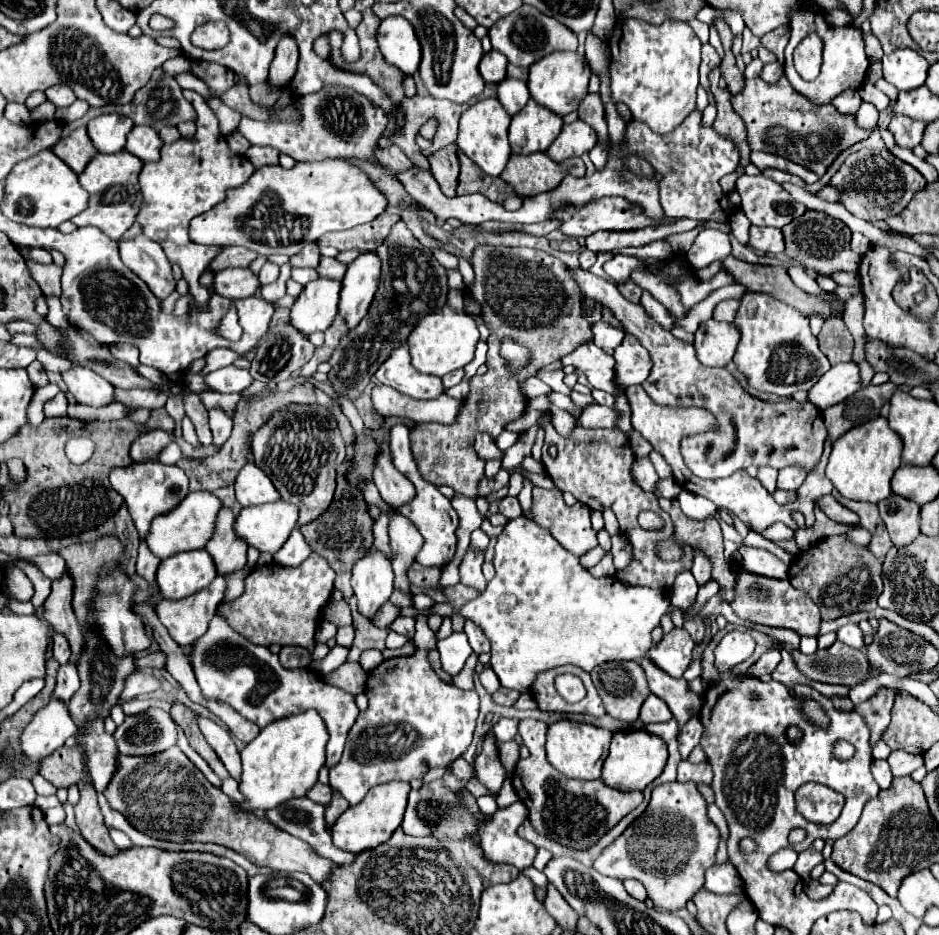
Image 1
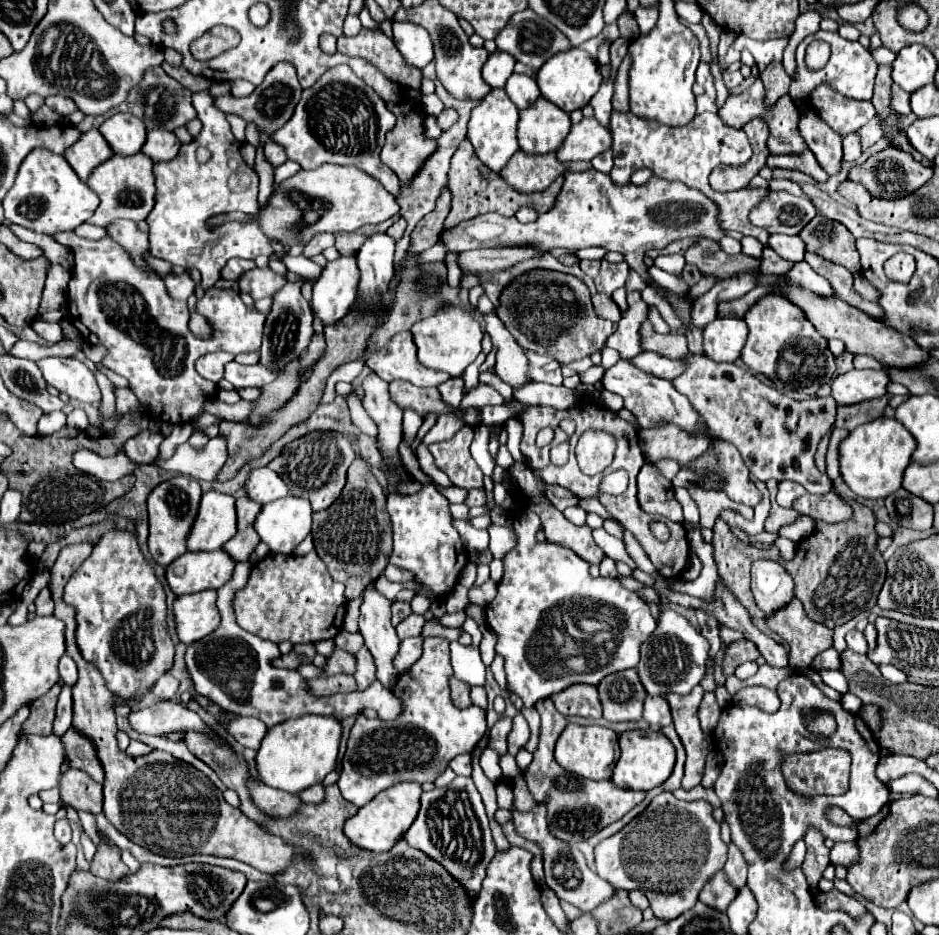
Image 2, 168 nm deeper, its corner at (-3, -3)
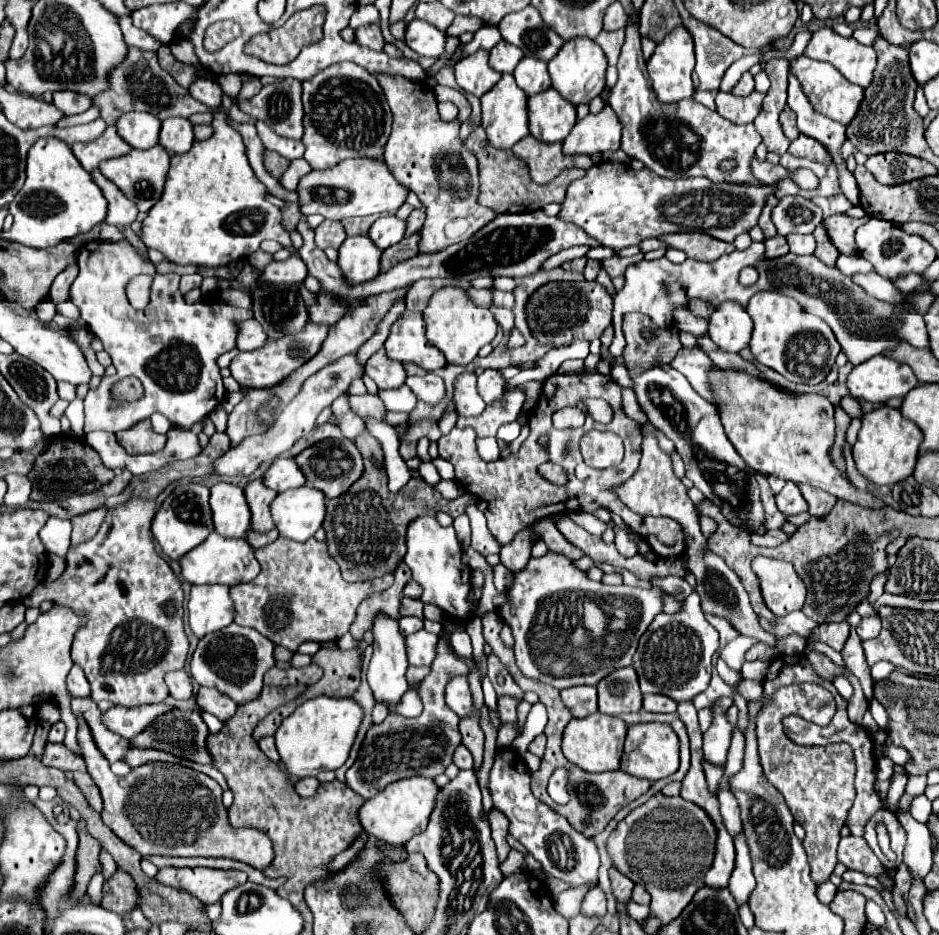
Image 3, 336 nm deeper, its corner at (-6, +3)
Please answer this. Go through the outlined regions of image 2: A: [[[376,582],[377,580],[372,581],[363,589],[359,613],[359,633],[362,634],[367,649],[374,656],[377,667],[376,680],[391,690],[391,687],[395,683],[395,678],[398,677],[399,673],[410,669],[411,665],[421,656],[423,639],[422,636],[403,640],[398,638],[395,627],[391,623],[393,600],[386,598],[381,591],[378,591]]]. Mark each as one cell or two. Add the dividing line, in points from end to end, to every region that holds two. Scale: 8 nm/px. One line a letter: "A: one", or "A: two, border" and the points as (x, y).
A: two, border (400, 639), (398, 648), (391, 660), (391, 664), (399, 672)

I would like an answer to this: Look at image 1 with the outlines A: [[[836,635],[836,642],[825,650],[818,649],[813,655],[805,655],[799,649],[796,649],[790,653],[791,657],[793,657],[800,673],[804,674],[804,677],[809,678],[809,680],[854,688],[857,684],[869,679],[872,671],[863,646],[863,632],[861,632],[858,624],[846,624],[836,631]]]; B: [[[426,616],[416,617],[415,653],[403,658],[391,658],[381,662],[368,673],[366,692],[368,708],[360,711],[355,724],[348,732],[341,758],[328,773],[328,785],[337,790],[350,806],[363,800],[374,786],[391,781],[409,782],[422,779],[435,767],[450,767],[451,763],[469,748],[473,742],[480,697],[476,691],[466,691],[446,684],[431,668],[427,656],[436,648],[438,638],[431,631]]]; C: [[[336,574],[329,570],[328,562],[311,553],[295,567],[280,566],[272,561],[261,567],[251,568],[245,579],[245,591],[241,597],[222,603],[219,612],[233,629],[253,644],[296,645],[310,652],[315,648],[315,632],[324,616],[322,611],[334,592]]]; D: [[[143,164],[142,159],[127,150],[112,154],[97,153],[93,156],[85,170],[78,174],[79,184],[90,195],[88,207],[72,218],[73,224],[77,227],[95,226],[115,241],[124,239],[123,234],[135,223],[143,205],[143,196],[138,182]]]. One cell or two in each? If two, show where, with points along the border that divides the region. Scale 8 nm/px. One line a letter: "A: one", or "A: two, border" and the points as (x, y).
A: two, border (837, 640), (851, 647), (863, 649)
B: one
C: one
D: one

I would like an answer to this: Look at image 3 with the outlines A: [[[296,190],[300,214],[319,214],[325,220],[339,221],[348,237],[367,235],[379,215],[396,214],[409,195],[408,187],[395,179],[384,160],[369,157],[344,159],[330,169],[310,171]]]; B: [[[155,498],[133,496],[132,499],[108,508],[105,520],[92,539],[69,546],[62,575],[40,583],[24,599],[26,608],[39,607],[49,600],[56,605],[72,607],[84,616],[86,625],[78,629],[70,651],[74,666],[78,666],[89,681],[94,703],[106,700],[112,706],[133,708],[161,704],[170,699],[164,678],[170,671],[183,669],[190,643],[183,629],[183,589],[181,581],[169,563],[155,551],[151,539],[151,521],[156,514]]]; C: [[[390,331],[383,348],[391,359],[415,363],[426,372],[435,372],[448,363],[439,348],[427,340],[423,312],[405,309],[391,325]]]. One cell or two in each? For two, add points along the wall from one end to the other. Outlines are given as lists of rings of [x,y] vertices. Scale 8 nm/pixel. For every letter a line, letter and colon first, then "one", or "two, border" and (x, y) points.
A: two, border (378, 215), (373, 213), (369, 215), (348, 216), (340, 221)
B: one
C: one

